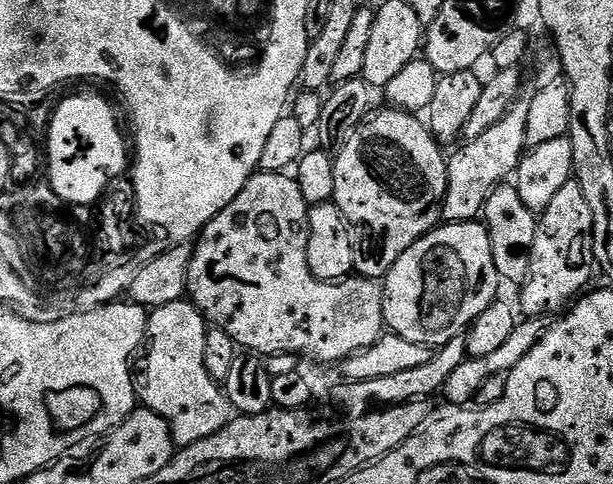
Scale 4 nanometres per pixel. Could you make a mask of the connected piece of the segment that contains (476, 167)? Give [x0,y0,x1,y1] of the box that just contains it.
[443,100,529,222]

